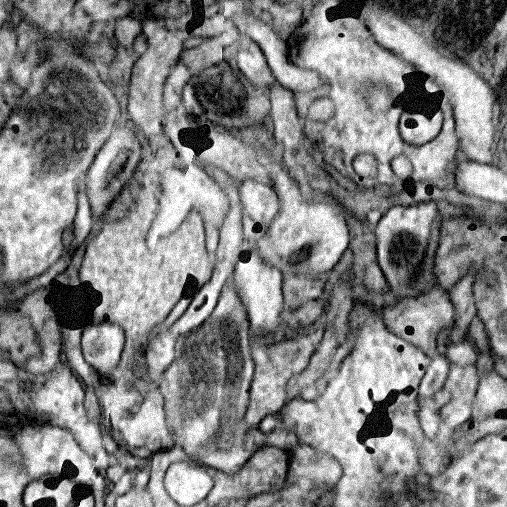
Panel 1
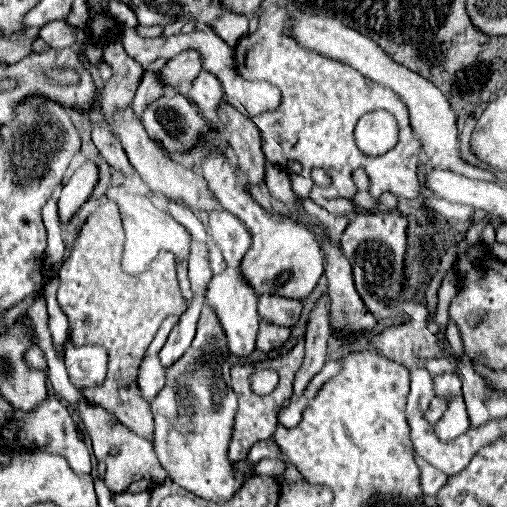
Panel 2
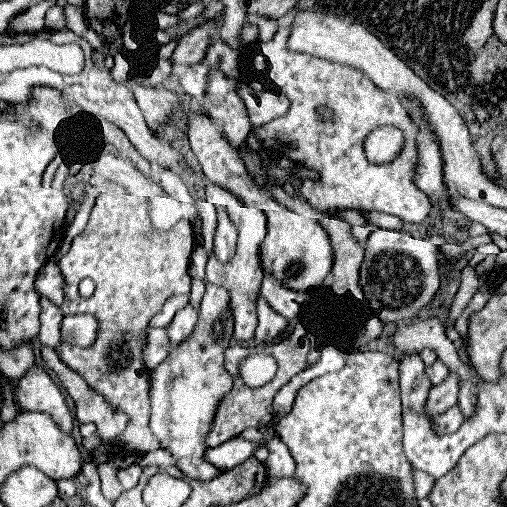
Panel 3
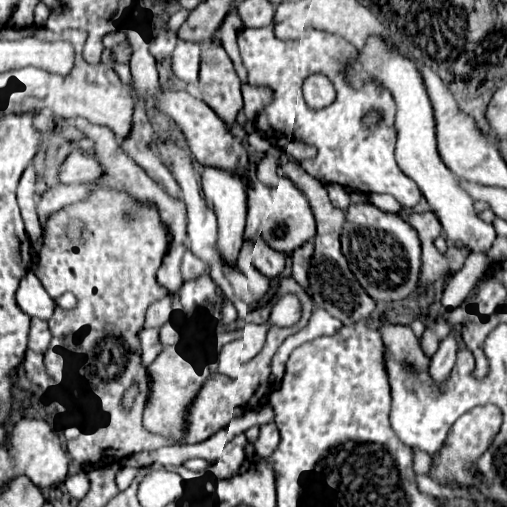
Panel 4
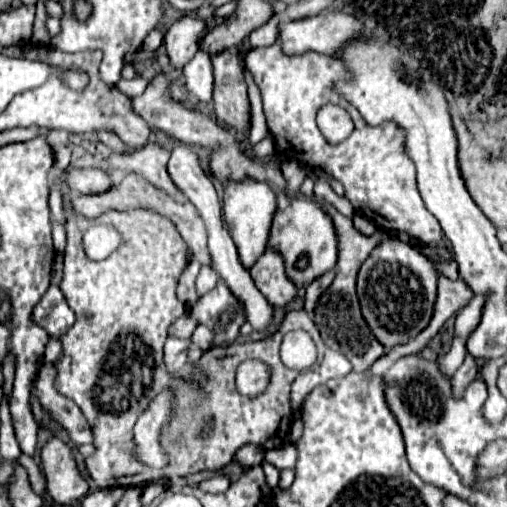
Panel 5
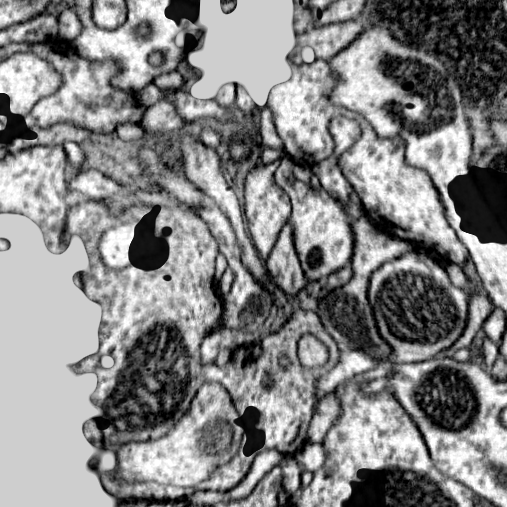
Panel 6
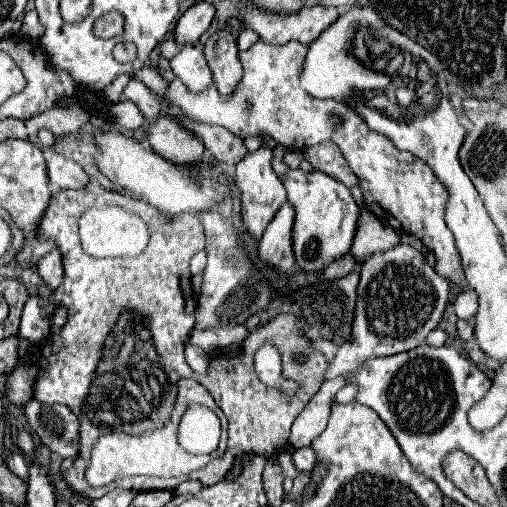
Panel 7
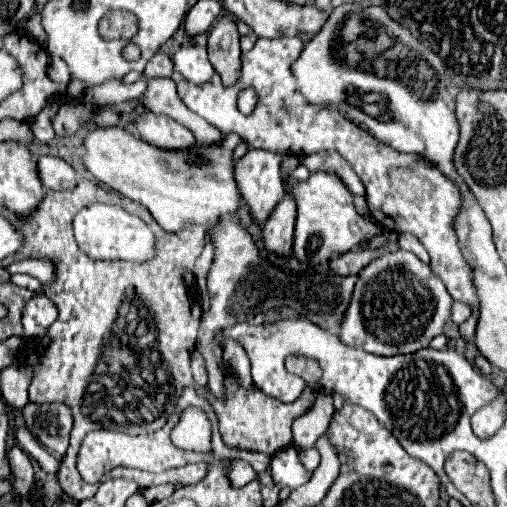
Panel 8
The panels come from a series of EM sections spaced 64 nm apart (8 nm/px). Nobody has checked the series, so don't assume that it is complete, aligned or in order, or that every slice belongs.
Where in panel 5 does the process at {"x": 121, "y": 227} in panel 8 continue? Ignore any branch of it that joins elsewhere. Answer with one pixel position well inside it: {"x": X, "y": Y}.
{"x": 100, "y": 242}

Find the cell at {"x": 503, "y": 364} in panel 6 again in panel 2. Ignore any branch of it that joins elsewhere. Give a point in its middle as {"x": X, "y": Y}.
{"x": 438, "y": 407}

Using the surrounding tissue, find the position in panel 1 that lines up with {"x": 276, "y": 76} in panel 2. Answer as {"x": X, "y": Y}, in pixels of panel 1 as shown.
{"x": 326, "y": 65}

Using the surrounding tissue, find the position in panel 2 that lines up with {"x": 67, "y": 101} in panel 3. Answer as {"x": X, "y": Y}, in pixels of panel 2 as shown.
{"x": 64, "y": 124}

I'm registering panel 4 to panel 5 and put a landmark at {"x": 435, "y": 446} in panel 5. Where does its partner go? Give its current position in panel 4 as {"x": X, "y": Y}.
{"x": 417, "y": 412}

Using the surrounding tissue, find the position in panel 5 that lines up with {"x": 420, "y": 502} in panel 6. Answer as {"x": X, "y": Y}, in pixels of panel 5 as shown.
{"x": 398, "y": 506}

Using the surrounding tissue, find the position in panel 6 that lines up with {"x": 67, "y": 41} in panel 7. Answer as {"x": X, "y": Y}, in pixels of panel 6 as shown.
{"x": 99, "y": 44}

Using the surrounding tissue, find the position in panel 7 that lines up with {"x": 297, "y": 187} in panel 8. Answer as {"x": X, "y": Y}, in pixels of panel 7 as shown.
{"x": 300, "y": 181}

